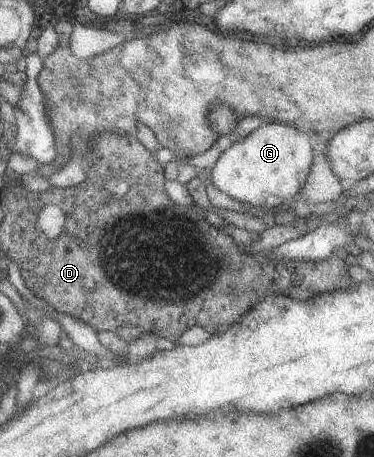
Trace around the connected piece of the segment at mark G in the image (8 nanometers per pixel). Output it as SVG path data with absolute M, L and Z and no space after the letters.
M280 122L260 124L256 130L249 132L243 139L233 144L225 145L213 167L208 180L224 194L237 200L239 203L262 209L274 209L281 202L294 200L310 174L310 165L313 159L313 148L308 141L309 134L299 131L296 127Z

